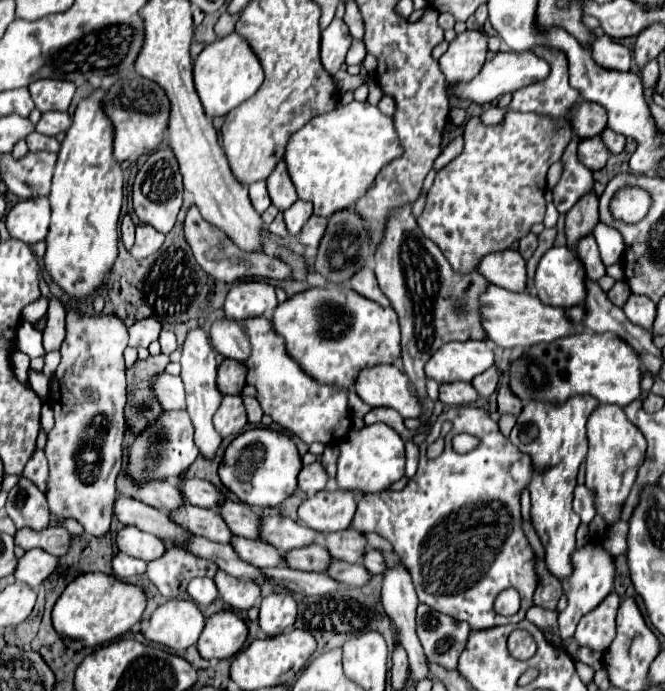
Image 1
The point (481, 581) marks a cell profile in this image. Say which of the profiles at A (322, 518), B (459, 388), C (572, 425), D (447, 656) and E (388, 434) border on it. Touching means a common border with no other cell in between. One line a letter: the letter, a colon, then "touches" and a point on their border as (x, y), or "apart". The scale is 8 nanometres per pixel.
A: touches (355, 511)
B: touches (460, 405)
C: touches (525, 453)
D: touches (446, 614)
E: touches (374, 492)

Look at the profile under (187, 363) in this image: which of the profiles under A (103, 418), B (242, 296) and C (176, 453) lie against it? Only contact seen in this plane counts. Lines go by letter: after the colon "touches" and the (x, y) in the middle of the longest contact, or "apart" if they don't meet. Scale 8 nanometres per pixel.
A: apart
B: apart
C: touches (193, 432)

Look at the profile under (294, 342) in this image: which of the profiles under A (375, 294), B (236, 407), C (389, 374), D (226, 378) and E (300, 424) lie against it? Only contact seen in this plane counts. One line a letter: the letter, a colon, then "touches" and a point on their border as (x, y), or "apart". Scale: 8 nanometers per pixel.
A: touches (367, 298)
B: apart
C: touches (368, 367)
D: apart
E: touches (299, 363)

